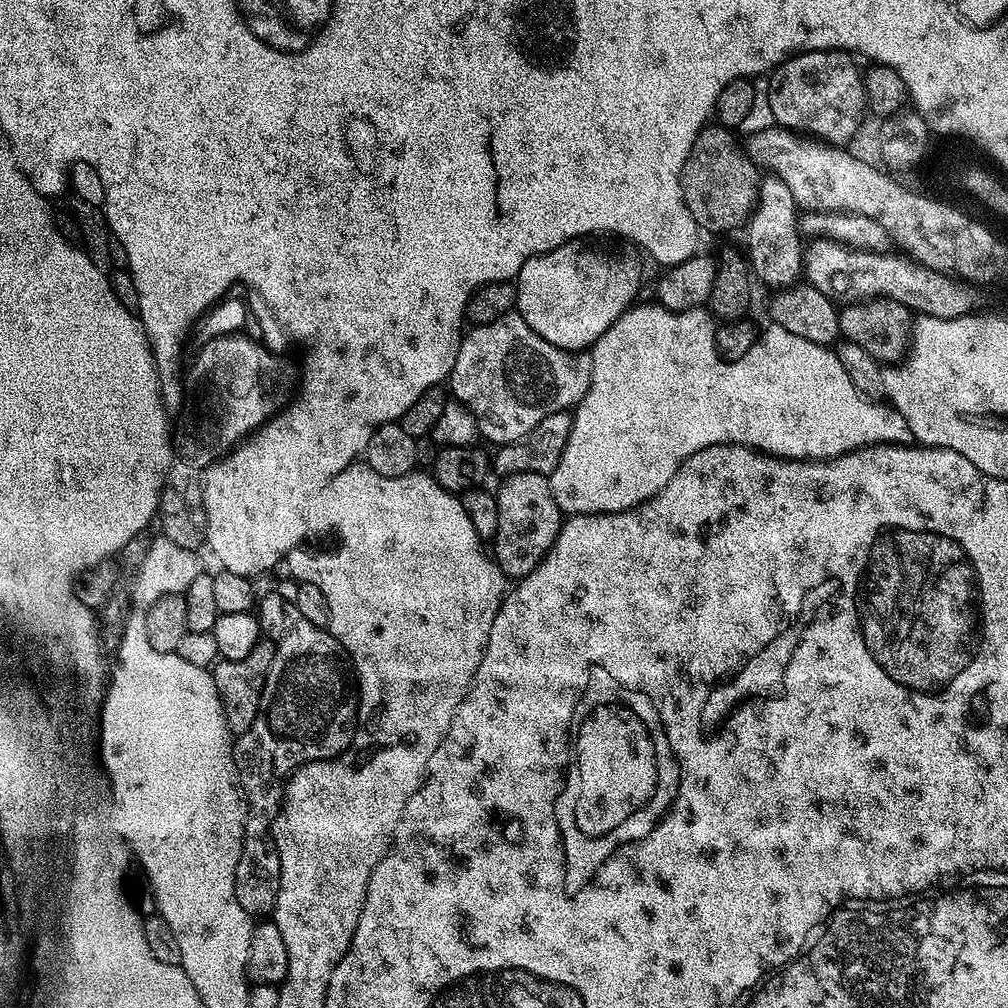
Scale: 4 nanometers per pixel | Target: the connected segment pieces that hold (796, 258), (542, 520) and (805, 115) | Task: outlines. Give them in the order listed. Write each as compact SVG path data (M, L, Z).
M773 174L761 179L758 184L758 199L747 221L748 248L746 255L752 269L753 277L764 284L769 284L772 290L788 290L801 279L804 266L804 248L798 227L798 205L790 194L786 182L782 182Z
M523 472L503 477L499 483L500 493L496 496L496 541L491 551L505 577L515 582L530 574L530 570L537 568L548 555L560 533L562 513L558 502L554 502L549 477Z
M843 50L831 52L800 52L796 56L789 56L772 69L768 80L768 108L777 125L787 128L793 134L809 132L809 137L823 142L828 146L844 146L847 140L856 136L860 123L866 117L866 101L864 99L864 78L861 69L856 69L856 64L851 55Z

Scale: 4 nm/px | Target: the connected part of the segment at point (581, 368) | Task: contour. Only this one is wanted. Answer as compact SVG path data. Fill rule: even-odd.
M509 314L494 322L469 327L463 333L458 358L454 358L452 373L446 384L450 392L452 387L451 395L474 414L481 437L485 441L488 439L492 446L499 446L530 434L530 430L534 430L534 426L538 426L538 422L542 422L546 414L575 409L591 381L591 351L567 352L565 348L554 346L546 342L546 338L534 334L534 330L526 326L519 314Z

